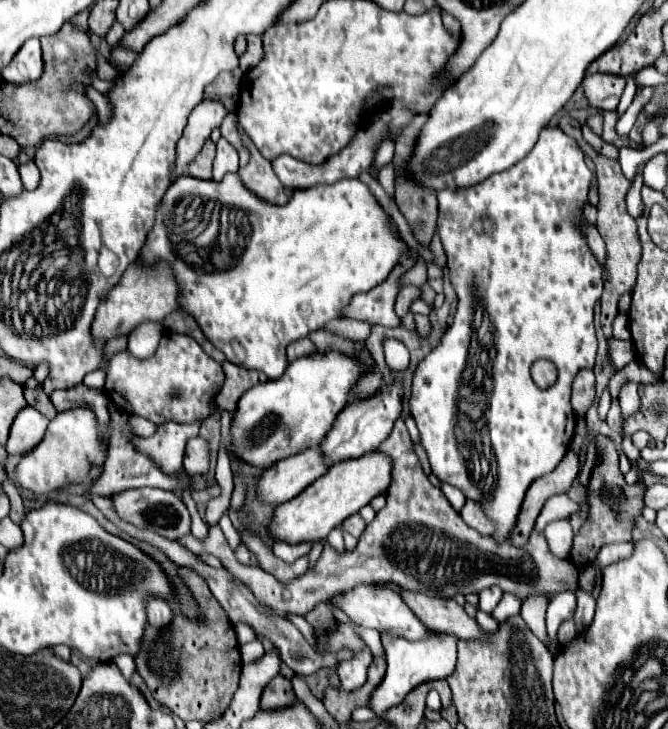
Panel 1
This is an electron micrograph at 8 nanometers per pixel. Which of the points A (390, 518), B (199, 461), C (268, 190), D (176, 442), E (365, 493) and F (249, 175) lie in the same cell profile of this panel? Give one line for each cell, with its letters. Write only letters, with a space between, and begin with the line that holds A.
A
B
C F
D
E

